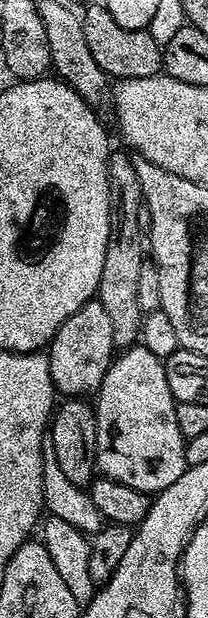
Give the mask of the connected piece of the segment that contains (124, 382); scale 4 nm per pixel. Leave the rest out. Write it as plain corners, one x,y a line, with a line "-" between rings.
134,345
126,347
110,362
100,387
95,392
95,414
97,416
97,471
119,485
131,485
146,493
167,489
174,479
183,477
186,439
179,433
175,421
175,400
171,387
167,385
165,364
155,357
151,349

